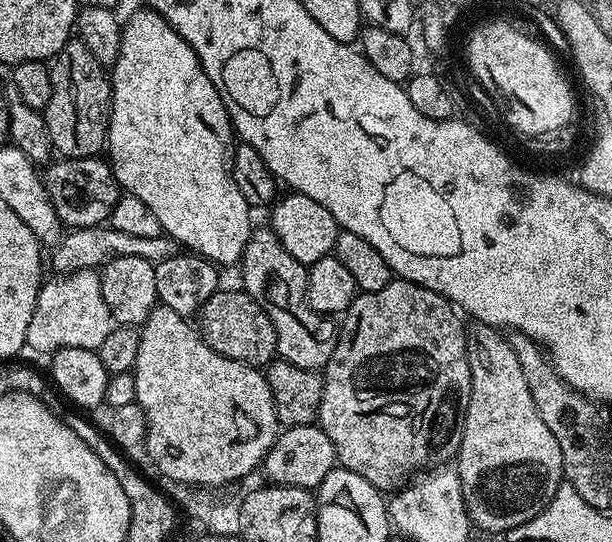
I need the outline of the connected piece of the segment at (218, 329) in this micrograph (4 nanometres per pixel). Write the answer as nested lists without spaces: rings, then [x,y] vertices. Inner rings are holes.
[[[217,288],[214,296],[210,296],[210,300],[206,300],[200,310],[198,329],[201,338],[207,346],[214,348],[214,352],[230,360],[238,360],[257,368],[267,367],[277,357],[276,333],[271,313],[261,303],[255,302],[244,289],[224,289]]]

